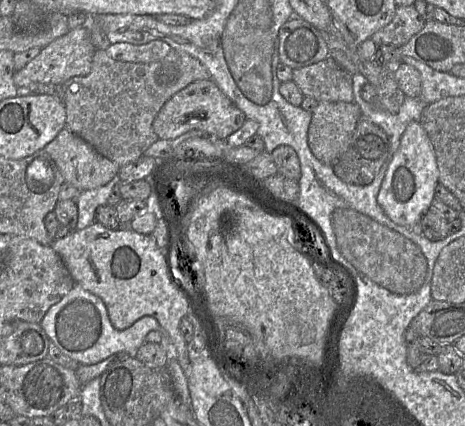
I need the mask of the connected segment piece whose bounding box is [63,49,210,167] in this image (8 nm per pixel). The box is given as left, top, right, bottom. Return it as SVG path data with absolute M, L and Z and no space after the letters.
M96 49L92 68L86 76L77 76L63 83L66 110L66 128L90 144L98 153L119 167L136 162L159 138L153 130L153 121L174 94L192 82L210 79L207 68L187 53L171 51L161 60L151 63L130 63L110 58L105 50Z

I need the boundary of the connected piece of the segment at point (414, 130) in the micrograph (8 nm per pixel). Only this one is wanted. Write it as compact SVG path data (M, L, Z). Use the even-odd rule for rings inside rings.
M412 121L404 131L400 146L388 167L377 203L395 224L410 227L420 222L431 207L438 183L439 169L434 147L420 121Z

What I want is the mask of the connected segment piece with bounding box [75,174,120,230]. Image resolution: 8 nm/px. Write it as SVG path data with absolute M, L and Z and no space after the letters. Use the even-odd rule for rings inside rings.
M117 174L104 186L80 191L76 199L78 208L78 221L75 230L82 230L95 222L97 207L106 205L113 187L120 182Z

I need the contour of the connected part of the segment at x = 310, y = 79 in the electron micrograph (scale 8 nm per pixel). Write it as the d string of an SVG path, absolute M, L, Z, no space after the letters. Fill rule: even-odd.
M333 58L293 69L292 80L304 96L320 101L353 102L353 79Z

